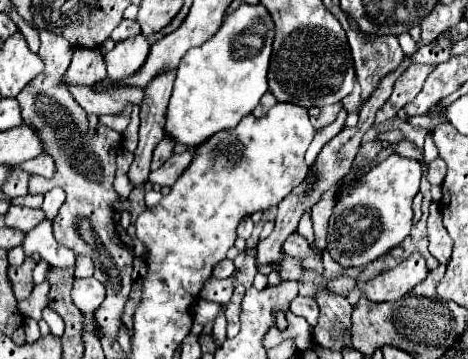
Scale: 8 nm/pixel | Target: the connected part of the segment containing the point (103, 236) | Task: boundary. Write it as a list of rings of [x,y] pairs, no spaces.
[[[44,28],[38,32],[42,40],[38,56],[44,62],[44,70],[22,88],[16,100],[20,104],[22,124],[28,124],[40,136],[42,150],[50,154],[56,164],[56,174],[52,178],[30,176],[28,192],[46,194],[52,190],[52,186],[60,186],[66,192],[66,200],[54,218],[54,238],[58,244],[68,246],[76,254],[86,254],[94,260],[94,278],[106,286],[106,300],[96,310],[96,322],[102,330],[102,336],[116,338],[122,324],[120,314],[132,284],[132,254],[120,240],[116,240],[116,226],[110,206],[110,202],[118,200],[112,182],[122,136],[104,124],[96,126],[96,134],[92,138],[88,136],[88,114],[76,104],[76,100],[72,100],[72,94],[62,80],[72,60],[74,48],[68,40],[54,32]]]

